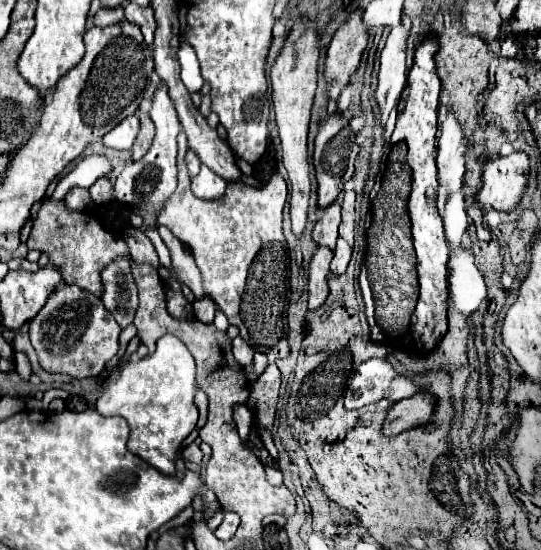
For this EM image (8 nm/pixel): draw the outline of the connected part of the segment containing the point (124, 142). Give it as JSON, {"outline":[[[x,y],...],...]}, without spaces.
{"outline":[[[129,116],[103,138],[103,144],[113,150],[131,150],[135,144],[137,132],[139,132],[139,120],[137,116]]]}

